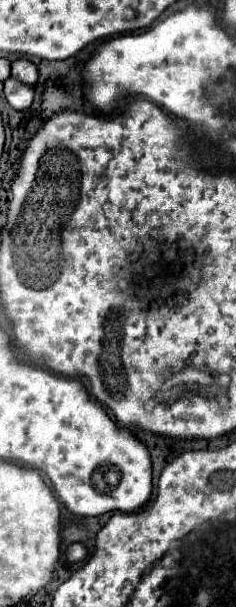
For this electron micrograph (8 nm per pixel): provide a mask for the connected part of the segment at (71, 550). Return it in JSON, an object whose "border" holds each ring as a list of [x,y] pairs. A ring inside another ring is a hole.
{"border":[[[69,544],[67,552],[65,552],[65,560],[67,562],[81,562],[87,558],[87,548],[83,544]]]}

